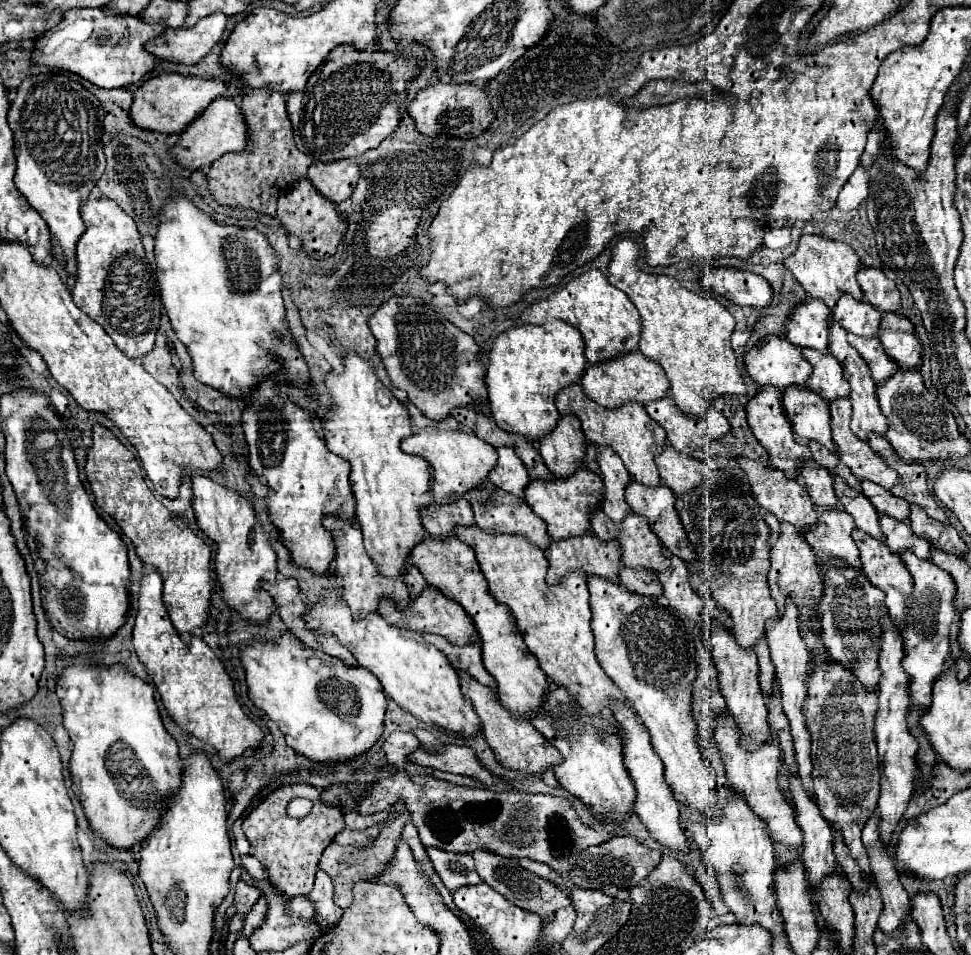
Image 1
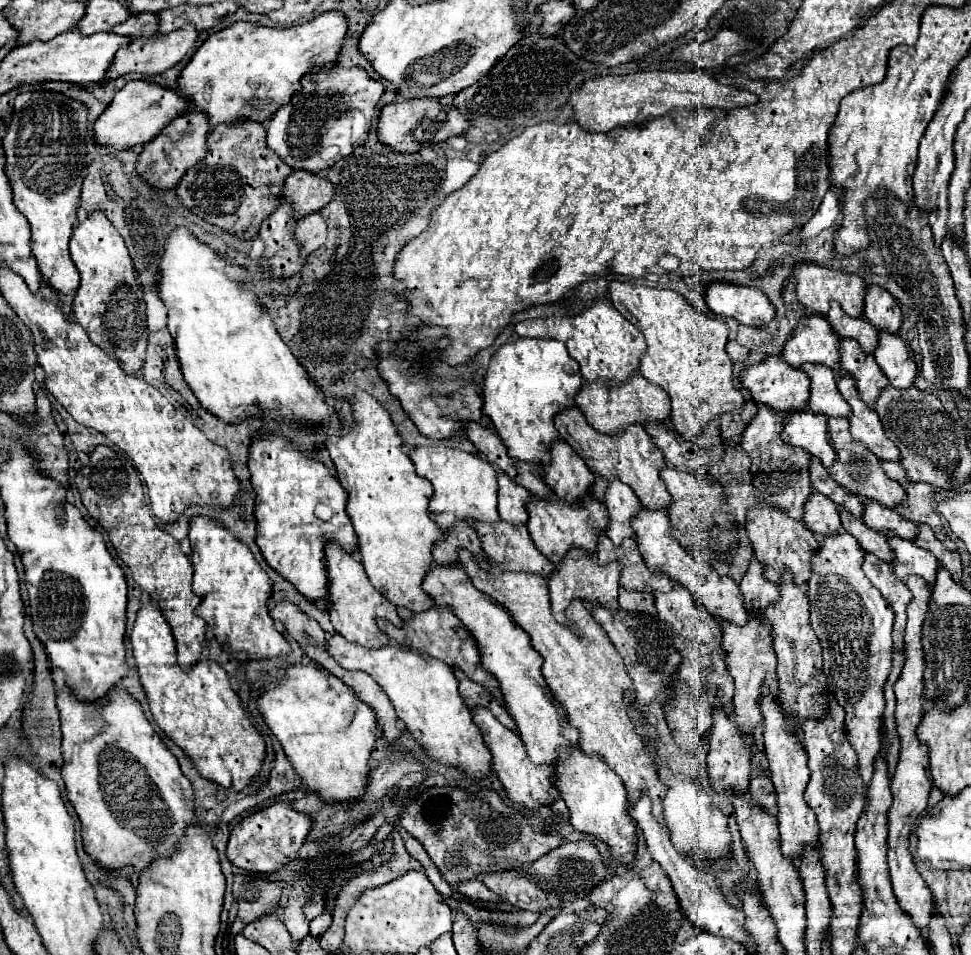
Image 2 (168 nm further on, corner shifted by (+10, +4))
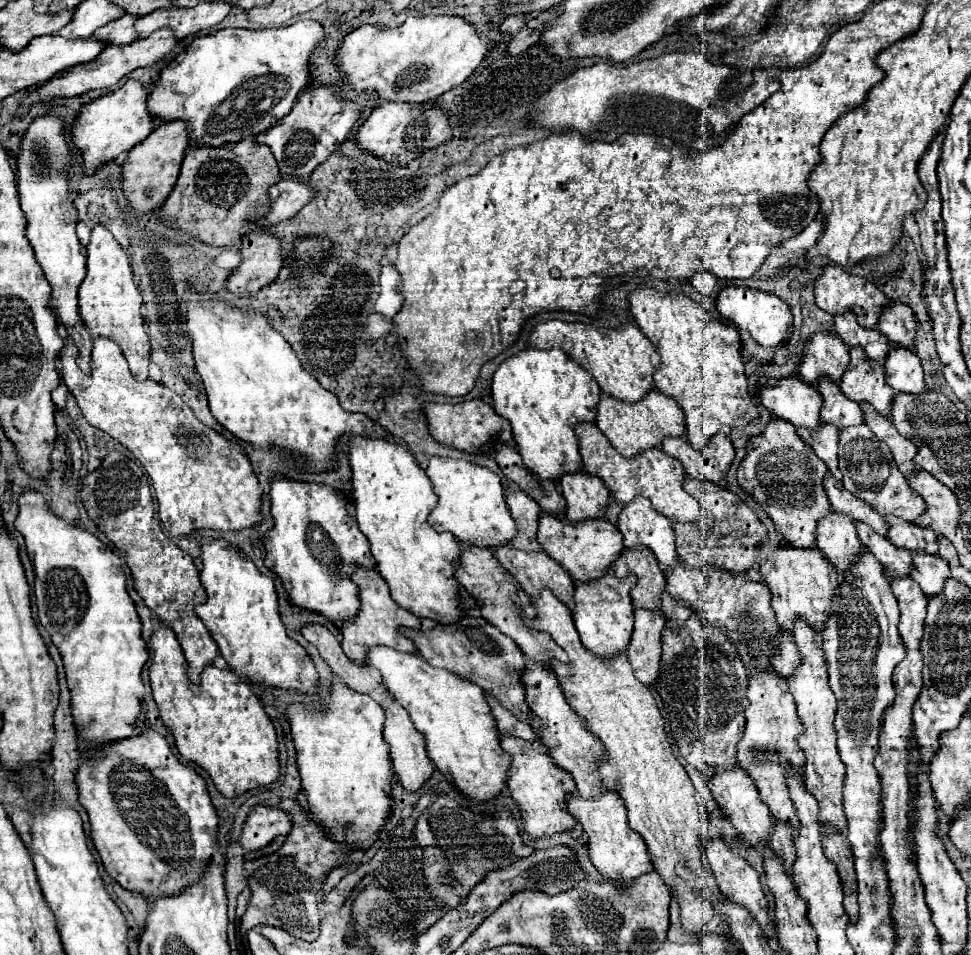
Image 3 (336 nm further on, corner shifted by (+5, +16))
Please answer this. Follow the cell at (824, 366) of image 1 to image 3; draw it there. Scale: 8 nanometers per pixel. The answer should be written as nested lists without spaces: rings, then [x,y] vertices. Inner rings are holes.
[[[820,380],[818,392],[824,398],[822,410],[820,410],[820,422],[832,424],[838,430],[846,426],[856,426],[864,422],[864,414],[860,406],[846,396],[842,396],[840,388],[836,384],[828,384],[828,380]]]

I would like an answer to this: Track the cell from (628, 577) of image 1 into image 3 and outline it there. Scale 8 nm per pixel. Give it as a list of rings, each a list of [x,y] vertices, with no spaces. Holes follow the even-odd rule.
[[[636,608],[634,616],[636,616],[634,634],[626,656],[634,668],[636,678],[650,688],[658,676],[660,638],[664,630],[664,618],[660,614],[642,608]]]

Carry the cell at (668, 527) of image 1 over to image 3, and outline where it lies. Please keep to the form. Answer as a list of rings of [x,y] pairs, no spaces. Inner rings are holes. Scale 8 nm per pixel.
[[[678,562],[674,568],[666,570],[666,592],[690,606],[702,620],[724,630],[726,638],[738,648],[738,656],[748,670],[768,670],[772,658],[780,654],[778,646],[778,624],[772,616],[770,590],[766,584],[748,582],[744,576],[734,578],[730,572],[720,572],[720,568],[694,570]]]

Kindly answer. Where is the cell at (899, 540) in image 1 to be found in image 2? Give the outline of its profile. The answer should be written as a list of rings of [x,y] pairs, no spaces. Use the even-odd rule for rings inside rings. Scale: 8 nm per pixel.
[[[889,536],[889,546],[893,550],[893,572],[899,580],[903,580],[909,574],[917,574],[925,578],[927,582],[935,582],[935,570],[937,570],[937,560],[931,556],[931,552],[917,548],[915,542],[903,540],[899,536]]]

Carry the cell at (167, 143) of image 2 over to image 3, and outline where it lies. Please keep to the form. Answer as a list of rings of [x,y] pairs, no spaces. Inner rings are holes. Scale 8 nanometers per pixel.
[[[174,120],[174,122],[164,122],[158,128],[154,128],[152,134],[144,142],[140,142],[128,152],[122,164],[120,176],[122,176],[124,196],[134,212],[150,214],[152,210],[158,210],[166,202],[168,194],[172,192],[178,180],[178,172],[180,172],[180,164],[182,164],[182,156],[186,148],[188,148],[186,124]]]

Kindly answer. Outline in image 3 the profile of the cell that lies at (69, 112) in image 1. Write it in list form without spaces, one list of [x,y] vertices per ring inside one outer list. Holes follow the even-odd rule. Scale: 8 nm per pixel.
[[[52,108],[52,116],[42,116],[30,124],[18,156],[18,192],[22,212],[28,220],[26,238],[52,288],[52,310],[78,348],[78,368],[90,372],[92,334],[78,314],[78,286],[86,276],[86,258],[80,254],[80,242],[76,238],[76,208],[68,194],[66,166],[70,162],[70,152],[64,140],[62,116],[64,108]]]

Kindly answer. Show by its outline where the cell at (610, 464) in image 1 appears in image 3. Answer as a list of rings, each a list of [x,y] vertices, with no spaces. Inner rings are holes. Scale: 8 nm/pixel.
[[[638,496],[632,504],[622,508],[618,530],[624,536],[626,548],[650,548],[662,568],[672,568],[678,562],[672,522],[656,514],[650,500]]]

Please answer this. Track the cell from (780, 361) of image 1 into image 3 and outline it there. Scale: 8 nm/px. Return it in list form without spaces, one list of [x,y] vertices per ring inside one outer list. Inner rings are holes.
[[[798,376],[768,382],[770,386],[762,386],[760,390],[760,400],[774,418],[810,430],[820,426],[822,396],[814,386],[804,384]]]

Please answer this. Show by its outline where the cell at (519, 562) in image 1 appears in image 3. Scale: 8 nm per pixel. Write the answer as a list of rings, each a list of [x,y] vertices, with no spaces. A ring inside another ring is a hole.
[[[544,590],[540,594],[540,598],[534,602],[534,606],[536,606],[538,618],[536,620],[524,618],[524,622],[528,622],[528,626],[534,628],[534,630],[548,632],[554,638],[554,642],[566,650],[570,664],[554,664],[554,672],[558,676],[558,682],[564,690],[568,704],[572,704],[574,712],[578,712],[578,716],[584,720],[584,726],[596,738],[600,738],[602,744],[606,746],[608,760],[602,764],[602,776],[604,776],[606,788],[612,788],[624,800],[624,804],[628,808],[630,826],[646,840],[650,860],[652,860],[656,872],[678,896],[680,920],[682,920],[682,928],[686,930],[686,934],[698,936],[698,938],[706,936],[706,924],[716,916],[716,910],[714,910],[714,904],[700,894],[700,890],[710,888],[716,896],[720,896],[718,886],[712,878],[712,870],[708,868],[706,852],[704,852],[706,842],[710,840],[710,836],[708,836],[710,834],[708,812],[700,812],[700,806],[698,806],[696,796],[694,796],[694,784],[688,778],[684,766],[678,764],[678,760],[672,756],[670,744],[666,742],[664,720],[658,712],[654,696],[650,694],[650,690],[644,684],[640,684],[640,680],[636,680],[626,654],[604,660],[604,658],[592,656],[586,648],[582,648],[582,642],[578,638],[570,610],[560,600],[556,600],[548,590]]]

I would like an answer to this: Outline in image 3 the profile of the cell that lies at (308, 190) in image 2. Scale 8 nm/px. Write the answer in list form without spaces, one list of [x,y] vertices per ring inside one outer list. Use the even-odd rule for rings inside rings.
[[[282,178],[278,184],[274,184],[268,190],[270,198],[270,210],[258,220],[260,226],[274,226],[282,220],[292,218],[304,204],[312,200],[314,192],[296,178]]]

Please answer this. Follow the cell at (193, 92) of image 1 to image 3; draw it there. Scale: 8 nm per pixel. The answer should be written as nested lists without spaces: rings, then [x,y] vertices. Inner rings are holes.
[[[128,80],[116,92],[104,94],[96,100],[86,100],[82,104],[76,120],[70,126],[70,134],[74,146],[82,154],[84,174],[90,176],[98,172],[104,164],[118,160],[122,154],[132,150],[154,130],[154,118],[148,114],[146,108],[146,96],[148,96],[146,86],[142,86],[136,80]]]

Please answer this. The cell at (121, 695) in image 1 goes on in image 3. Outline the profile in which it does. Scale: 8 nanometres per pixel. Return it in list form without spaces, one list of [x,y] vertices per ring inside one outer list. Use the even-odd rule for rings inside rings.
[[[146,726],[146,732],[140,736],[118,740],[90,752],[90,756],[82,760],[76,778],[80,804],[90,816],[90,836],[94,846],[106,872],[122,888],[138,892],[146,900],[156,900],[164,896],[176,896],[200,880],[204,868],[218,852],[218,816],[210,802],[206,782],[190,766],[180,764],[162,734]]]

